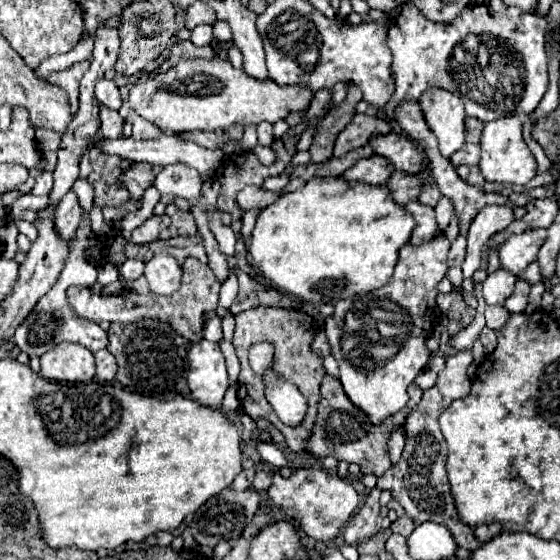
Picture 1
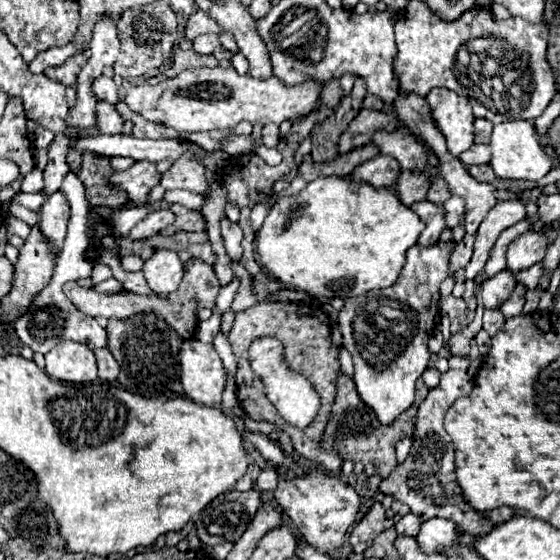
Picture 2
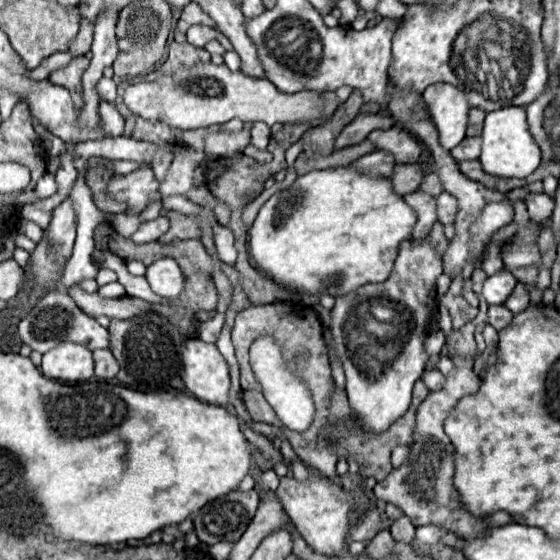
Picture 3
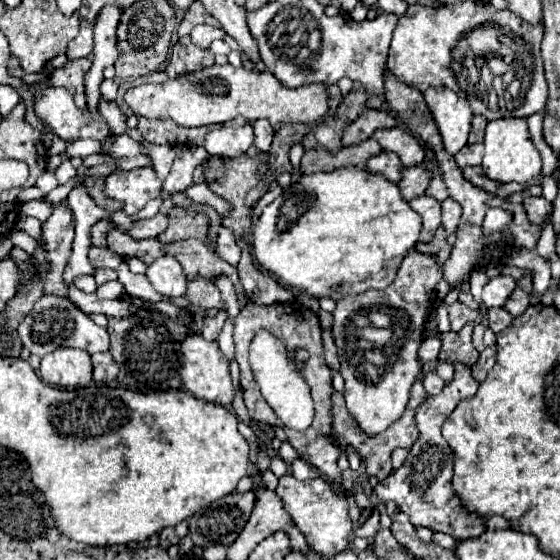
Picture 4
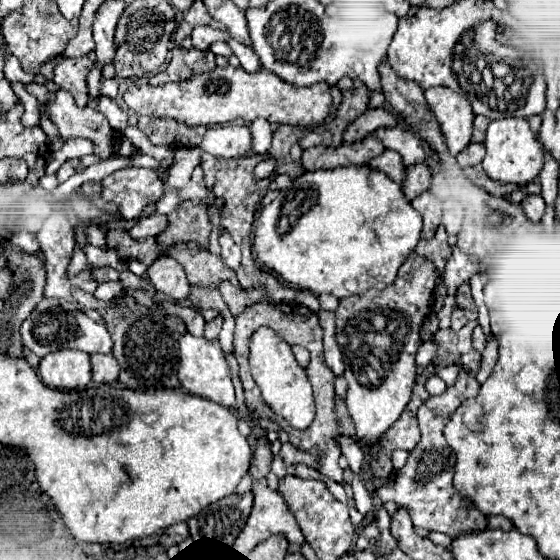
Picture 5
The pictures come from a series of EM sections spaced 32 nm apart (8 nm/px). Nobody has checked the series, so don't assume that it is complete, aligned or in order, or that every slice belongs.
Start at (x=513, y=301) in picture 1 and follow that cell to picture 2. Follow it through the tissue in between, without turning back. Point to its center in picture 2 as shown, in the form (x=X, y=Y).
(x=512, y=307)

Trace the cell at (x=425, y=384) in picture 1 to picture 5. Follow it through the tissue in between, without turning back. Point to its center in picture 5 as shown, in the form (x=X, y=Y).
(x=435, y=385)

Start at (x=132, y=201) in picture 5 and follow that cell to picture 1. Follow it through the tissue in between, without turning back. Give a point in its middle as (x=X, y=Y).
(x=140, y=179)

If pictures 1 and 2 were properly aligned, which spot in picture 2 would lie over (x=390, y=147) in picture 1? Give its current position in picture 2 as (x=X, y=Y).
(x=393, y=147)

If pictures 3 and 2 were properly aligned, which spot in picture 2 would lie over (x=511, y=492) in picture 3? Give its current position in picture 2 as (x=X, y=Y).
(x=514, y=486)

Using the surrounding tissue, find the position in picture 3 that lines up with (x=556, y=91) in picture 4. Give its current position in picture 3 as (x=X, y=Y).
(x=556, y=79)

